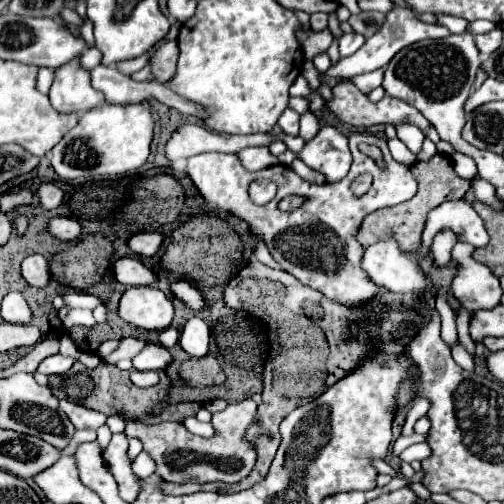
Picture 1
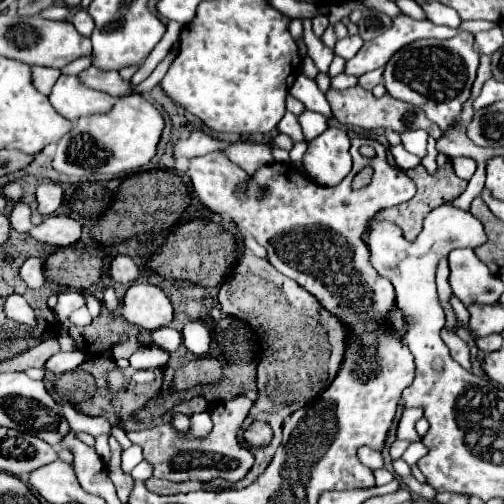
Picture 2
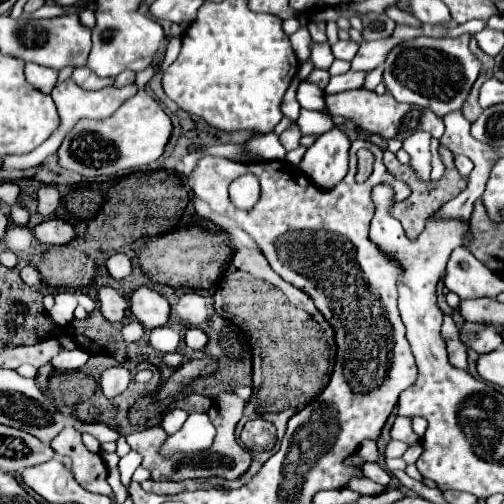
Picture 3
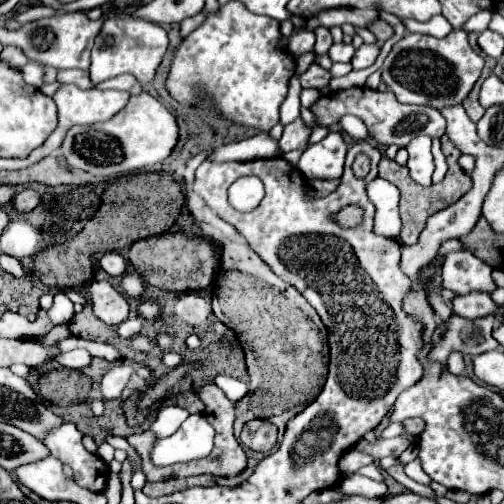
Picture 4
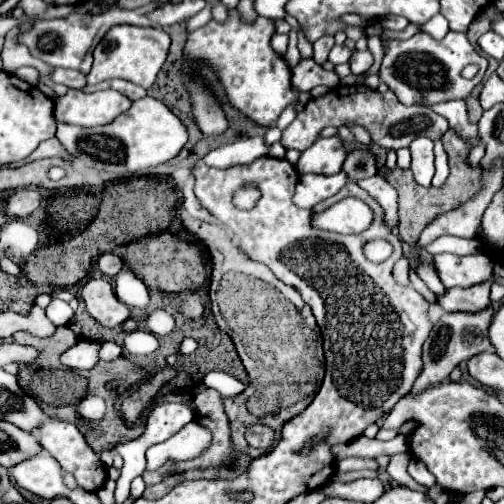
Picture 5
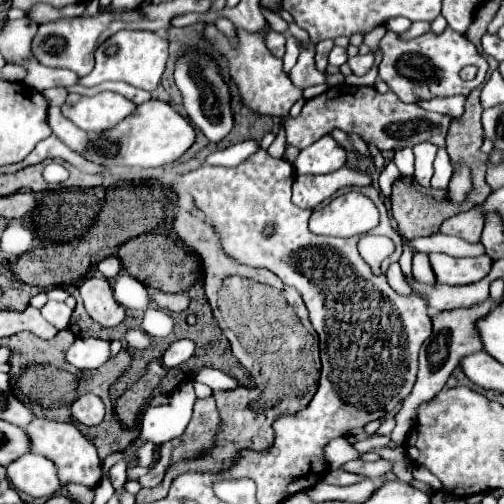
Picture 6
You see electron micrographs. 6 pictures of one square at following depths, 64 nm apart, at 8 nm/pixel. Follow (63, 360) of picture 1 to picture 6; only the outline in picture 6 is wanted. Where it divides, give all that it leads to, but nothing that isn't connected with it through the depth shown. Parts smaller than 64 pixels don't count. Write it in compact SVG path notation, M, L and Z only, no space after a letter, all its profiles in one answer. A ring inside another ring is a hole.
M76 336L74 344L66 352L68 364L78 370L94 370L110 360L110 342L94 336Z

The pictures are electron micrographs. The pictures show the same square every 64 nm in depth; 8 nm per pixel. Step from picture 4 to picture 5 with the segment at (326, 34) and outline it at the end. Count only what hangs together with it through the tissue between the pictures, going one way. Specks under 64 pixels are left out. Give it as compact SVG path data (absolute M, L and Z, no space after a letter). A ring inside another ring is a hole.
M324 36L314 42L314 56L312 58L316 60L316 64L322 66L328 60L328 52L332 50L332 46L334 46L334 36Z

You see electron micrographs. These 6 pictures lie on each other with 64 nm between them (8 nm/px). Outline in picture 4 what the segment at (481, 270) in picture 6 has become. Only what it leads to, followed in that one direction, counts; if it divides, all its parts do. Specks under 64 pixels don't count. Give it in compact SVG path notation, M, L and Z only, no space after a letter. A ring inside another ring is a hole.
M452 252L442 260L442 286L456 292L468 294L472 290L492 292L492 266L476 258L472 252Z

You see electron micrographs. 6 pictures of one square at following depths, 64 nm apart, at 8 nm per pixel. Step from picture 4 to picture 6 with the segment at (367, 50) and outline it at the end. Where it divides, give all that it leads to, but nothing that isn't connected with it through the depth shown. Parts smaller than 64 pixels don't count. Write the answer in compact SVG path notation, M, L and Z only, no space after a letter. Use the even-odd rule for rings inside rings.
M366 54L366 56L354 56L354 58L350 58L348 60L348 64L350 64L350 68L352 68L352 72L356 74L356 76L364 76L364 74L368 74L370 70L372 70L372 66L374 66L374 56L372 54Z

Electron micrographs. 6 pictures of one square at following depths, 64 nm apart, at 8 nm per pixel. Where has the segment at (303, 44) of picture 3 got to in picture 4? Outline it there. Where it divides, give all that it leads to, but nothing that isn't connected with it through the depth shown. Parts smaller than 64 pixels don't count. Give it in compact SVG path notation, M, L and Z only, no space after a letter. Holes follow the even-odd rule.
M298 32L294 36L290 36L290 44L288 44L288 50L294 52L296 56L304 54L306 50L312 50L314 46L314 32Z

